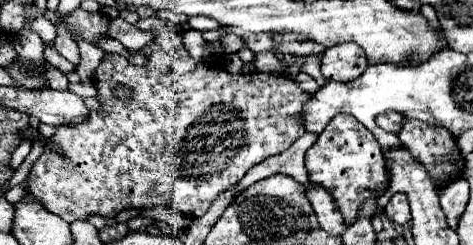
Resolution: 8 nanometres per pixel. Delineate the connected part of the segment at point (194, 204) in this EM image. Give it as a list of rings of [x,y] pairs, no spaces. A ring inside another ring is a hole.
[[[149,17],[149,19],[139,19],[135,23],[137,29],[141,31],[149,31],[153,33],[153,39],[149,45],[145,45],[143,49],[139,51],[133,51],[133,53],[141,53],[147,57],[147,63],[145,65],[131,65],[131,61],[127,57],[121,57],[117,53],[105,53],[99,67],[95,69],[93,73],[93,85],[97,89],[97,101],[101,103],[101,109],[99,111],[89,111],[89,117],[87,121],[83,121],[81,125],[59,125],[55,135],[51,137],[51,141],[55,145],[59,145],[63,149],[63,157],[59,157],[57,153],[53,151],[43,151],[43,155],[33,163],[31,167],[31,173],[27,177],[27,183],[25,187],[45,205],[45,209],[49,209],[51,213],[59,215],[61,219],[65,219],[67,223],[73,223],[73,221],[87,221],[91,215],[101,215],[101,217],[115,217],[119,211],[123,209],[129,209],[129,207],[137,207],[137,209],[149,209],[149,207],[155,207],[155,205],[171,205],[175,207],[177,211],[181,211],[183,215],[189,215],[189,217],[203,217],[207,213],[207,209],[211,207],[213,199],[229,189],[233,183],[237,183],[253,165],[265,161],[267,157],[273,157],[273,155],[279,155],[283,153],[285,149],[289,149],[303,133],[303,123],[299,119],[299,113],[301,113],[301,107],[309,101],[309,93],[301,91],[301,87],[297,87],[297,83],[293,79],[287,79],[283,75],[269,75],[269,73],[249,73],[249,75],[231,75],[225,65],[223,65],[223,57],[211,57],[211,59],[205,59],[205,61],[199,61],[195,63],[191,59],[191,55],[187,53],[185,45],[183,45],[183,27],[175,27],[173,23],[169,21],[163,21],[159,17]],[[115,87],[127,87],[131,91],[131,95],[127,99],[119,99],[115,97]]]

